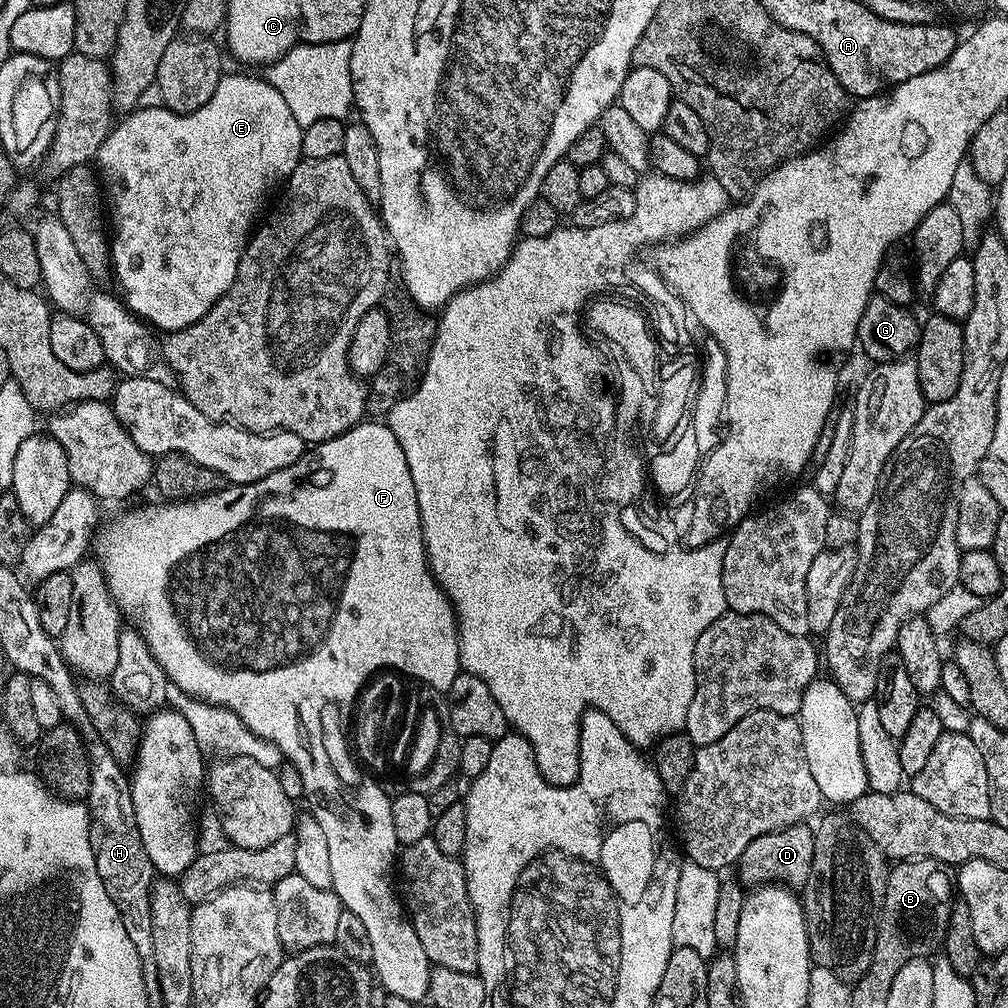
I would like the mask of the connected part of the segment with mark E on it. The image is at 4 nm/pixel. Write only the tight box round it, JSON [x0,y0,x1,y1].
[96,75,304,334]

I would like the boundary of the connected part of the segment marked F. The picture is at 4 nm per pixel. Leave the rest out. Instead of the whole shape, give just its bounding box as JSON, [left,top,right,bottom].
[94,423,462,1002]

